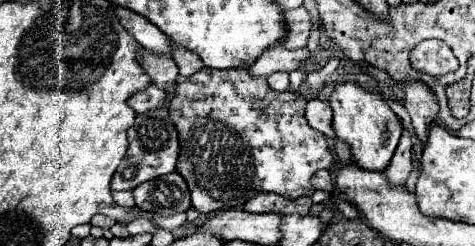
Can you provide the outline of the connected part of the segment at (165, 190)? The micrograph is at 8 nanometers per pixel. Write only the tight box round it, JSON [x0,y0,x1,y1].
[133,173,191,217]

